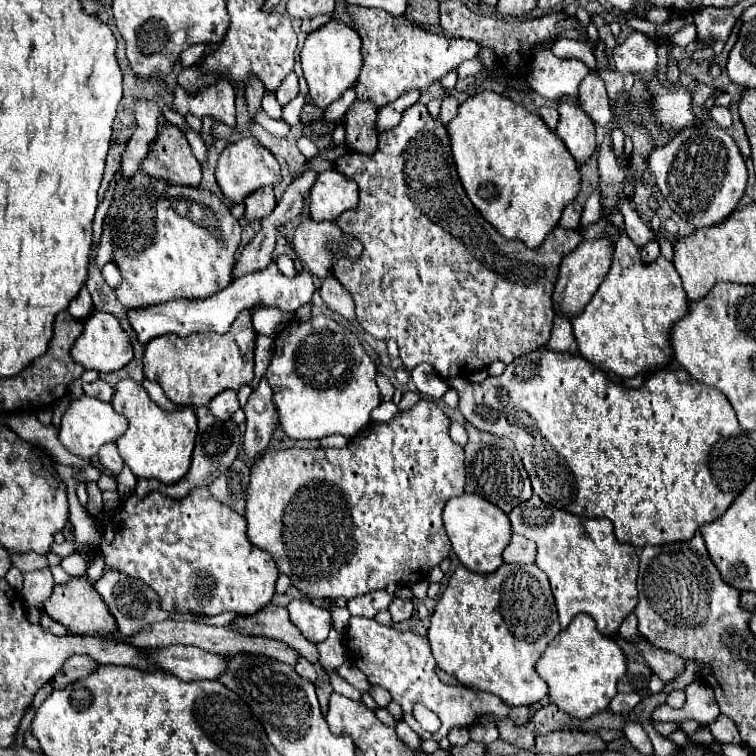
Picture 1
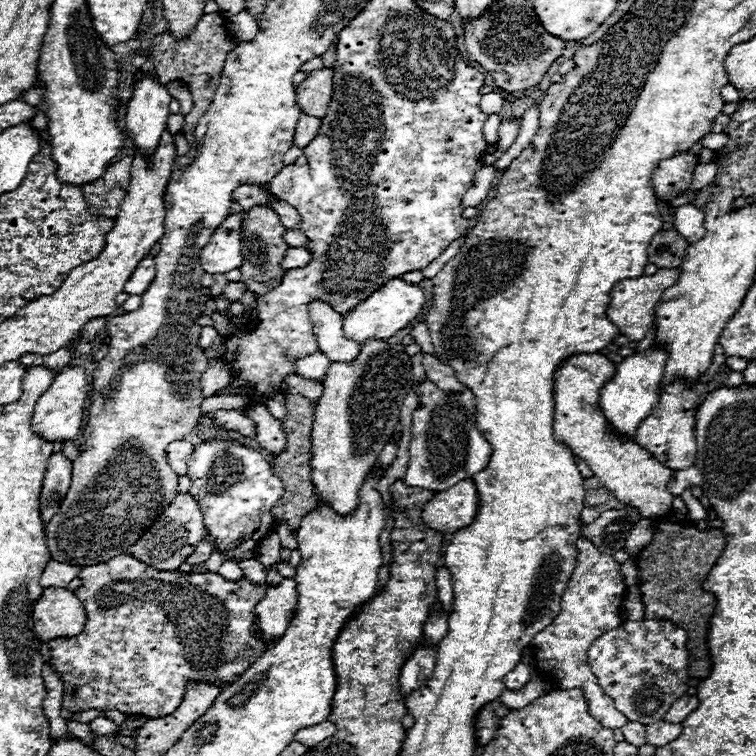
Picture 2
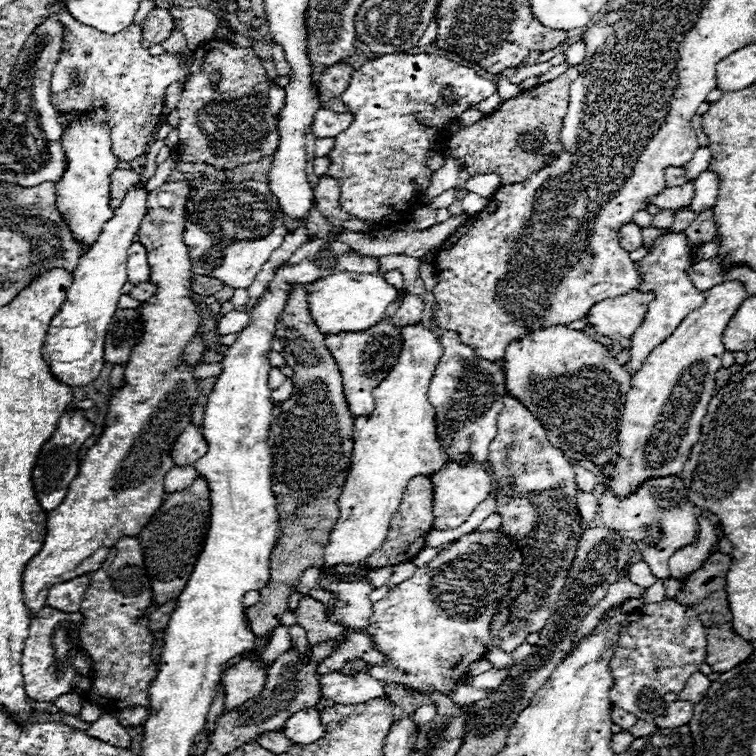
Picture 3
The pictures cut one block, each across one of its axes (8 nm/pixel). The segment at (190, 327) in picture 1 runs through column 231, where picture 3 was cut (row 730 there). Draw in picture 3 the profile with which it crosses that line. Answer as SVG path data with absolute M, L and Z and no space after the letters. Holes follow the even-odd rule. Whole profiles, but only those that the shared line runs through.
M316 708L300 710L300 712L292 714L286 722L284 736L288 736L296 744L312 744L312 742L324 738L324 726L320 722L320 716L322 716L322 712L318 712Z

